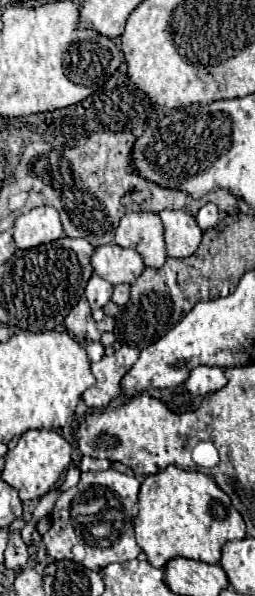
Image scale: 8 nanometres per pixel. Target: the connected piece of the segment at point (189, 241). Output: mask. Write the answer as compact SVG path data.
M165 210L159 214L165 226L167 256L185 258L191 256L201 242L201 228L195 222L195 216L185 210Z

